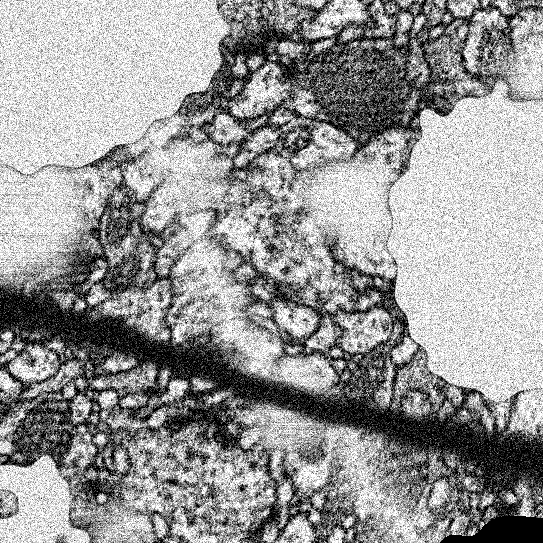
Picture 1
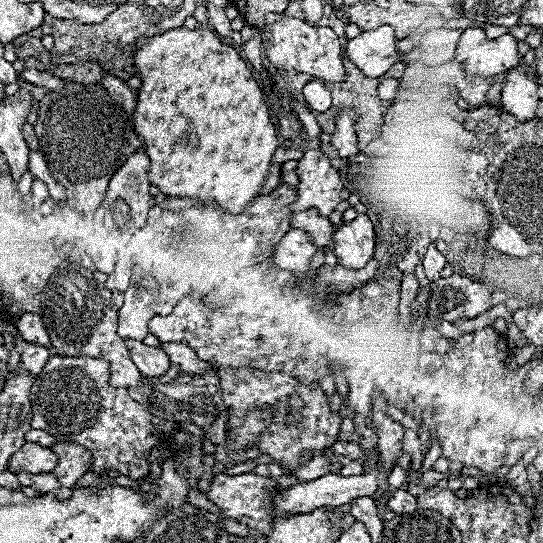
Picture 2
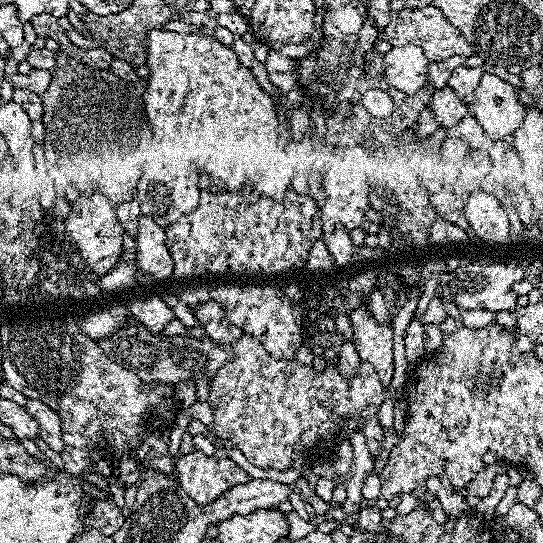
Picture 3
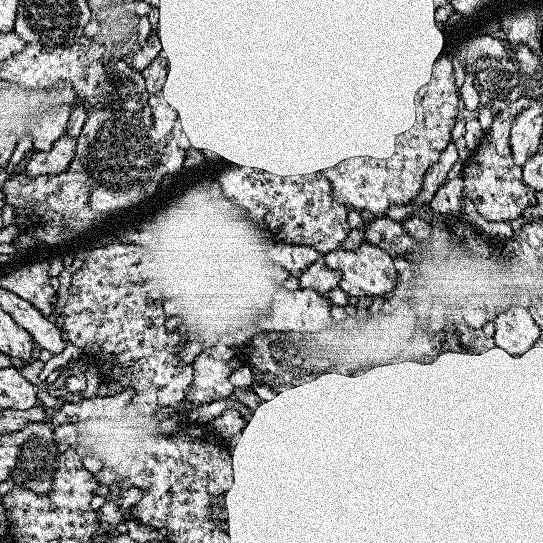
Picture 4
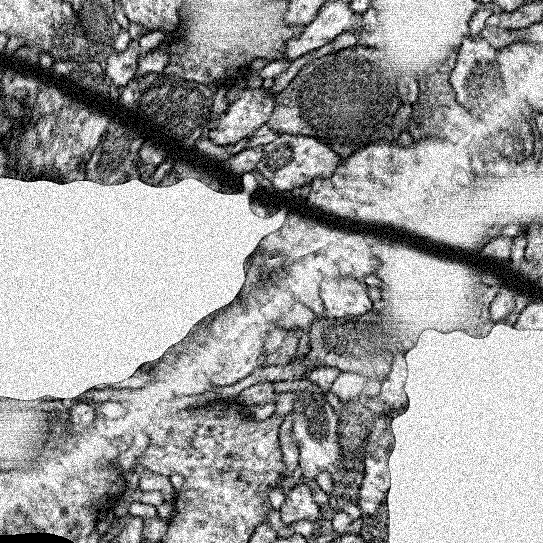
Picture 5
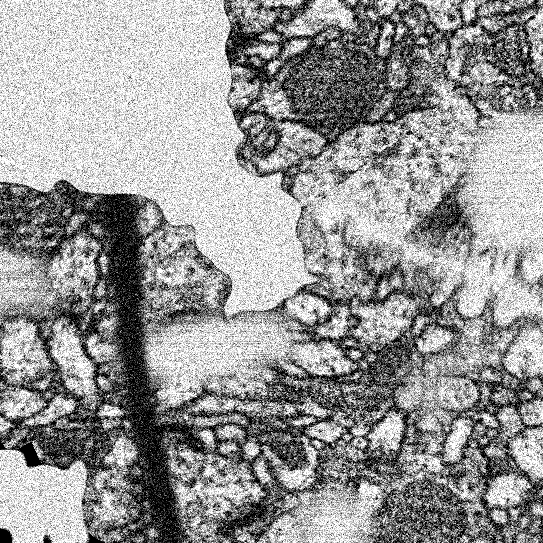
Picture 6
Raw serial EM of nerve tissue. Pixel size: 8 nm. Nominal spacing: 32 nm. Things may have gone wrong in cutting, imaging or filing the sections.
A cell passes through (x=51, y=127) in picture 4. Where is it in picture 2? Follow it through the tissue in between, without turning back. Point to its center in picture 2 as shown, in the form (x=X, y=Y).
(x=33, y=458)

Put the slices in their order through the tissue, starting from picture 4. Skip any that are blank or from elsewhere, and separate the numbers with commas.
4, 3, 5, 1, 6, 2

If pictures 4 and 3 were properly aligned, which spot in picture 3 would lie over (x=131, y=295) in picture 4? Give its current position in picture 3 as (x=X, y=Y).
(x=271, y=391)

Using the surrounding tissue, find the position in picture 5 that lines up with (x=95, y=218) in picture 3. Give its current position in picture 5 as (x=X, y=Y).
(x=253, y=110)

